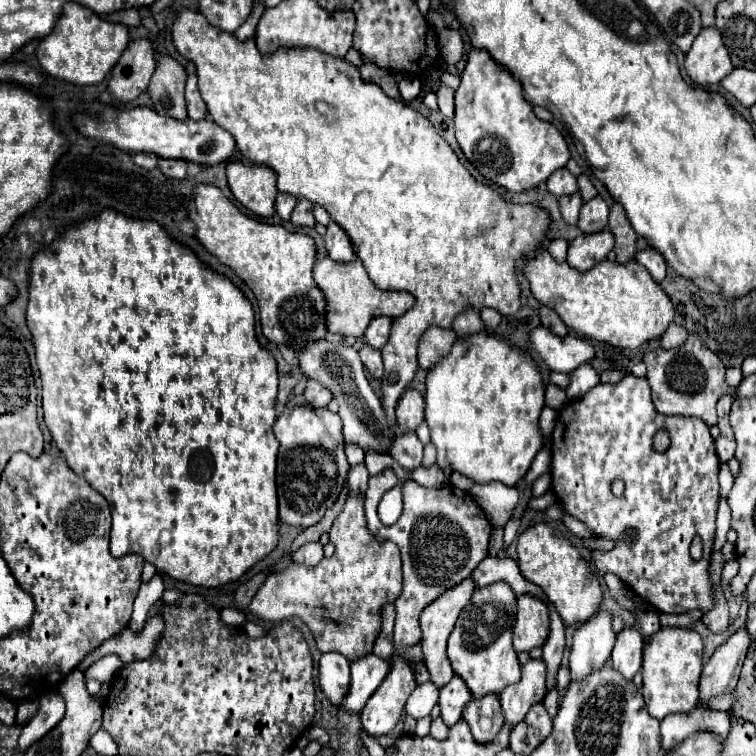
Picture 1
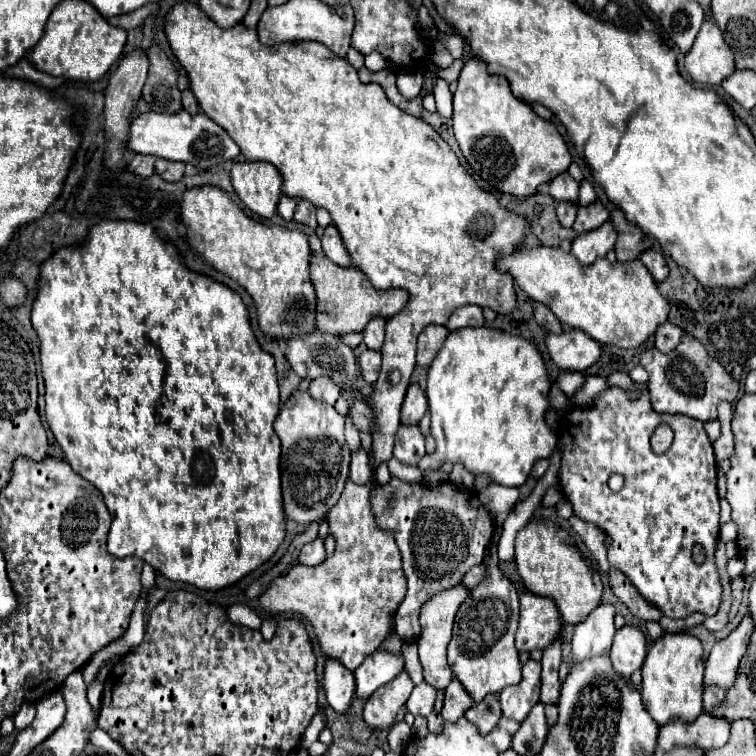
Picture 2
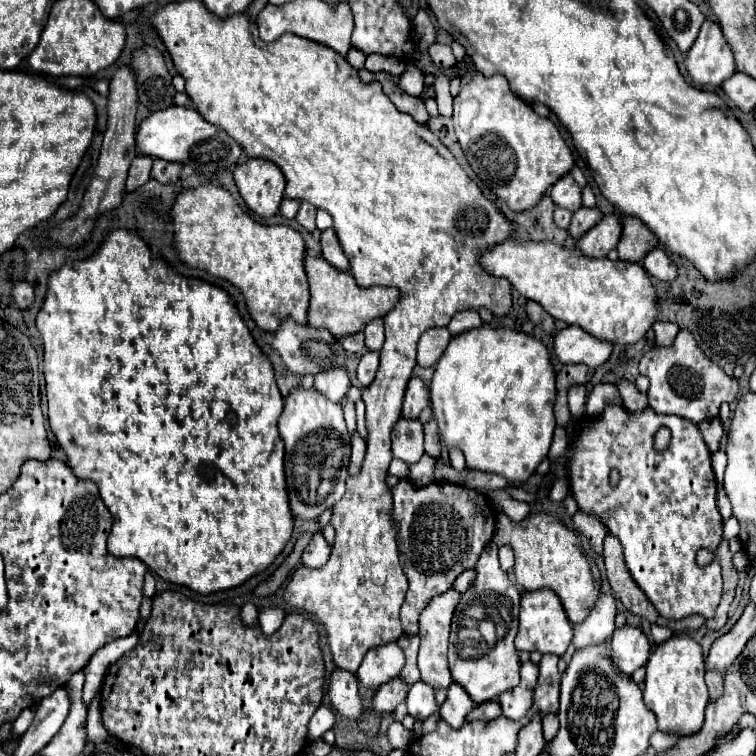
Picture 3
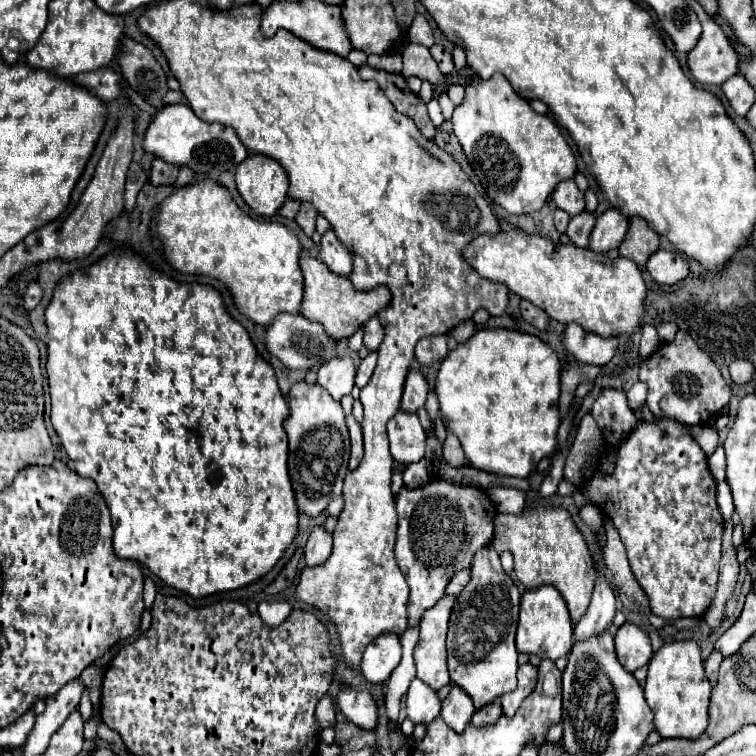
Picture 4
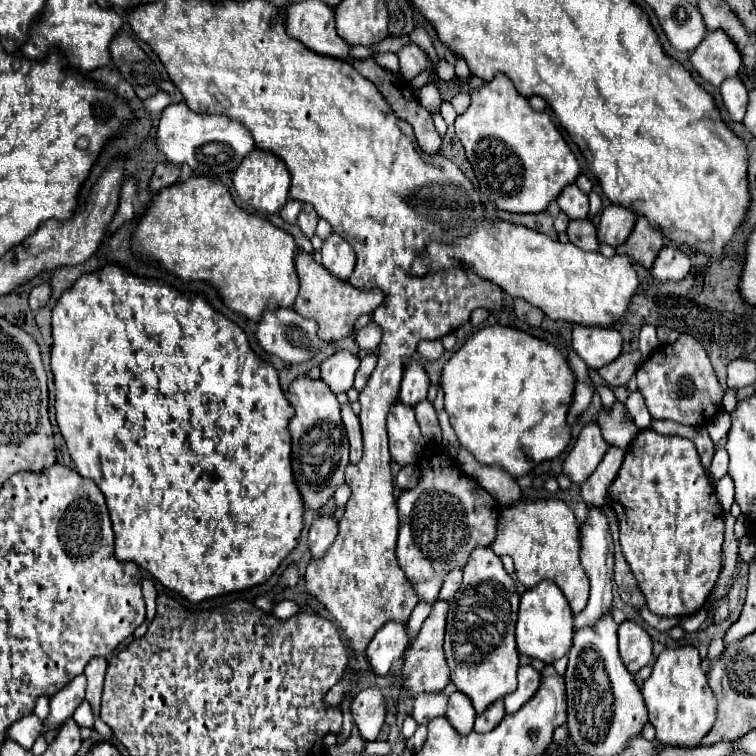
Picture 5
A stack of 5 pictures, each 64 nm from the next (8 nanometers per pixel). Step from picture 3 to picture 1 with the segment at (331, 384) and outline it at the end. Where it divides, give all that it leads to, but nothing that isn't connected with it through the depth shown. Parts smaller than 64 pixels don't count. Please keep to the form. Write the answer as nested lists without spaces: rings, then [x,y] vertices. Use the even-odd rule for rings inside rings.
[[[308,380],[304,396],[312,406],[328,406],[328,402],[332,400],[332,392],[316,380]]]

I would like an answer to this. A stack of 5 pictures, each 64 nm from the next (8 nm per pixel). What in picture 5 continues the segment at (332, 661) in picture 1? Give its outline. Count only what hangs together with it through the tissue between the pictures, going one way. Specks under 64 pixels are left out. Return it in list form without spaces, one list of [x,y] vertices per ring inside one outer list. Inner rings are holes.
[[[366,688],[352,698],[350,704],[352,718],[360,728],[360,734],[366,742],[374,742],[384,726],[386,718],[386,698],[378,688]]]

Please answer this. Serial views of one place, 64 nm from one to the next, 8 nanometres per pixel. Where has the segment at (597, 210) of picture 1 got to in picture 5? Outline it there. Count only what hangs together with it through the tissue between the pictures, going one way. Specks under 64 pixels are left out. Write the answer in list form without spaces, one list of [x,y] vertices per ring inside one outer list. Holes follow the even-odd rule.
[[[570,220],[568,224],[568,236],[570,242],[576,244],[582,250],[598,250],[598,238],[596,238],[596,228],[592,226],[590,220]]]

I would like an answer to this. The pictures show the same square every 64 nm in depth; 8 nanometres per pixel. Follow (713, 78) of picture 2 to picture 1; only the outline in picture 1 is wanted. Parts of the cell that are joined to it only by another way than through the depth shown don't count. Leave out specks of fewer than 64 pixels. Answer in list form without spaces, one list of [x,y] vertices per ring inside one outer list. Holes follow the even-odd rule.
[[[716,26],[700,30],[690,52],[686,54],[684,68],[696,84],[718,84],[734,70],[730,54]]]

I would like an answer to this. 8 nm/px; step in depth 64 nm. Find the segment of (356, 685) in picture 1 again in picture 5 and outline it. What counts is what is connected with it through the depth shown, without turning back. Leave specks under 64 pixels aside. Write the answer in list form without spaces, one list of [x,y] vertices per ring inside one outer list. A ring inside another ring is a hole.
[[[388,622],[368,646],[368,660],[378,676],[386,676],[392,670],[392,664],[404,656],[404,650],[410,644],[408,624],[406,622]]]

